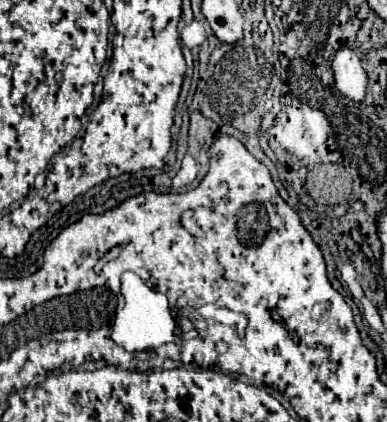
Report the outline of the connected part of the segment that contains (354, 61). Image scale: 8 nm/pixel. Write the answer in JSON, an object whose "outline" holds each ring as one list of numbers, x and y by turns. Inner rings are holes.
{"outline":[[343,47,335,53,333,75,335,87,343,97,351,101,363,101,367,91,367,73,361,65,361,59,349,47]]}

